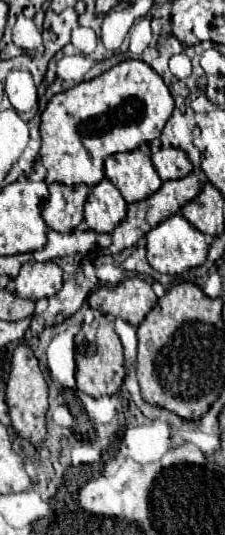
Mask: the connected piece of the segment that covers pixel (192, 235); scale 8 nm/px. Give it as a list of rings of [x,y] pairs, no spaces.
[[[173,214],[171,218],[159,222],[155,228],[151,228],[147,232],[145,238],[147,238],[147,260],[161,274],[181,274],[183,270],[189,270],[193,266],[203,264],[207,258],[209,242],[205,240],[205,234],[199,232],[181,214]]]

